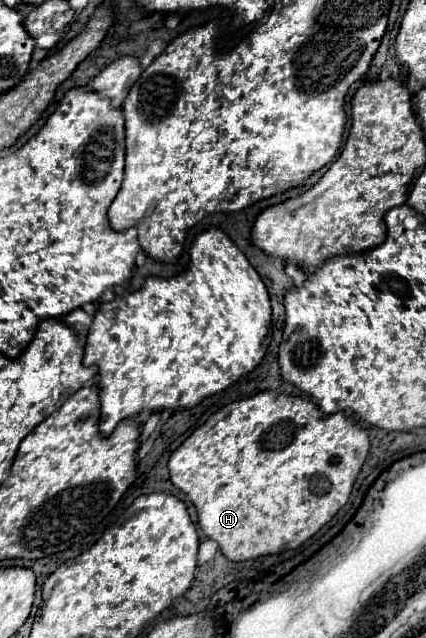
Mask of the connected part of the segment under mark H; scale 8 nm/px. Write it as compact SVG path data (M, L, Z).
M266 390L266 392L260 392L244 398L242 400L236 400L220 410L216 410L200 428L196 428L170 456L168 460L168 470L170 470L170 480L176 488L180 488L188 498L190 502L194 504L196 512L198 512L198 524L202 528L202 532L218 542L222 554L228 558L228 560L234 560L234 562L242 562L242 560L250 560L250 558L258 558L258 556L270 556L270 554L280 554L284 550L292 550L292 548L298 548L300 544L304 544L308 538L312 538L324 524L328 524L336 512L348 502L348 496L350 496L350 490L352 490L352 484L368 456L368 450L370 450L370 440L368 440L368 434L358 428L354 422L350 422L342 412L336 412L336 414L324 414L318 410L318 406L308 400L308 398L296 398L296 396L284 396L280 392L274 392L274 390Z

